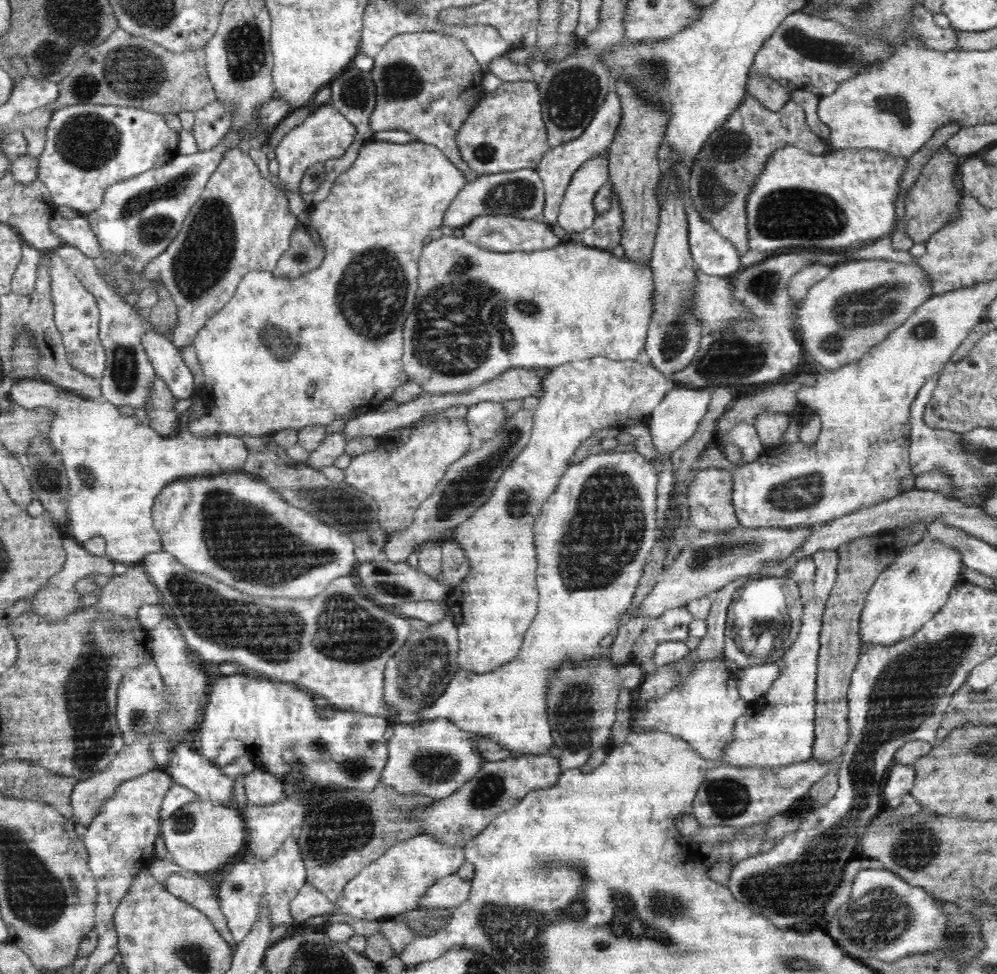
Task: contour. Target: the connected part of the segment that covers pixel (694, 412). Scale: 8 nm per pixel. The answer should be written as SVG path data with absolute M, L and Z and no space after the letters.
M676 386L666 394L665 398L654 408L650 416L650 433L653 440L653 447L659 456L671 456L680 446L686 444L696 432L702 417L710 408L710 400L715 387L688 388Z

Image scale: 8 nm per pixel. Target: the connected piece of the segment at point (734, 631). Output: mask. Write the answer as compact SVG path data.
M785 577L752 578L742 588L738 589L727 612L725 628L726 660L732 660L740 668L746 668L764 663L770 664L770 662L782 658L788 650L788 644L786 644L786 650L781 646L782 641L788 638L788 634L790 634L790 640L794 642L798 638L801 628L803 604L799 602L798 591L798 584Z

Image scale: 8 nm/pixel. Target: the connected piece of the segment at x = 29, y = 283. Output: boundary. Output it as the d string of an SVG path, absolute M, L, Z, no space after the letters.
M26 240L22 241L20 249L22 249L22 259L14 274L11 290L12 293L25 296L35 290L42 252L30 246Z

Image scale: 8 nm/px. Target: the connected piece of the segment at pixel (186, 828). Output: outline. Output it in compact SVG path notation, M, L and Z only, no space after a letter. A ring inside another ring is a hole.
M196 800L180 808L162 825L162 836L171 860L192 874L204 874L220 870L244 854L247 830L241 812L233 806L212 803L210 800Z

